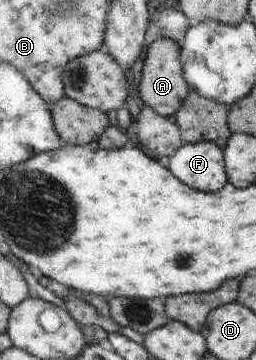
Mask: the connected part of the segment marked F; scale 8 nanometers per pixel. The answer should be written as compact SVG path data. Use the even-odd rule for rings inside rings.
M211 141L184 143L170 156L168 169L183 184L204 193L214 193L228 183L223 151Z

